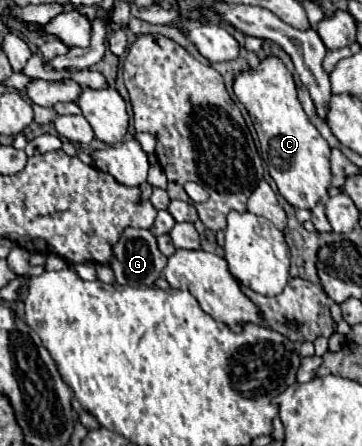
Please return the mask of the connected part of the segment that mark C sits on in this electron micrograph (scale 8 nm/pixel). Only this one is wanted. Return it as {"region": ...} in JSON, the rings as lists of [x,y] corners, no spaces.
{"region":[[[268,55],[258,67],[236,73],[234,93],[250,113],[260,141],[262,159],[270,177],[278,185],[280,195],[292,207],[302,209],[312,209],[318,201],[326,199],[330,187],[330,145],[306,117],[302,103],[298,101],[296,83],[284,61],[276,55]]]}

